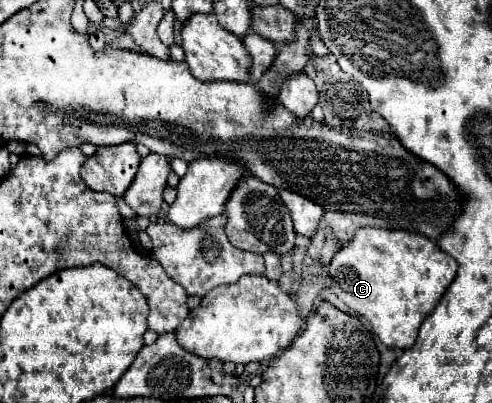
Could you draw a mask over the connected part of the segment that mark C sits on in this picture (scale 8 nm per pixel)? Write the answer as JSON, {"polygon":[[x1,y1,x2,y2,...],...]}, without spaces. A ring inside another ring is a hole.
{"polygon":[[363,226,357,230,355,238,347,242,331,262,331,288,337,294,337,298,353,312,367,318,373,326,373,332,381,338,381,342,389,348,411,348,421,322,425,316,435,308,435,304,441,300,443,292,449,288,457,272,457,262,453,256,439,250,439,246,421,236,411,234,405,230,383,230,383,228,369,228]]}

